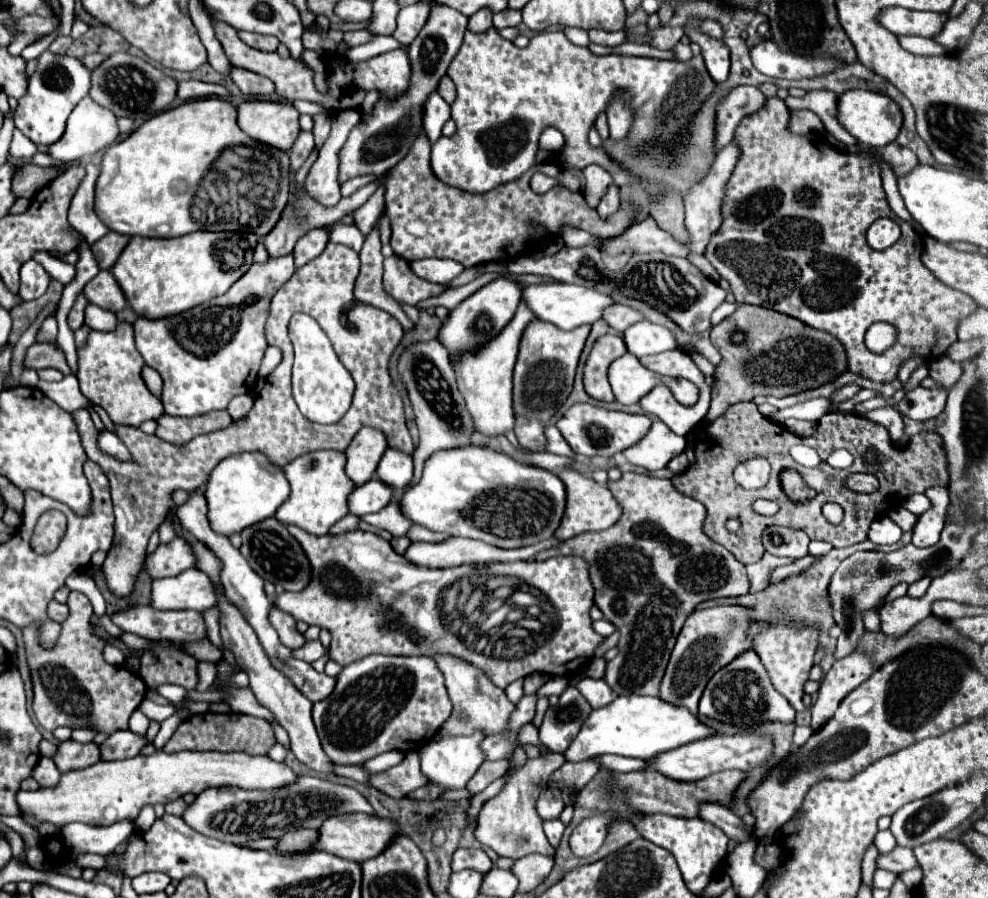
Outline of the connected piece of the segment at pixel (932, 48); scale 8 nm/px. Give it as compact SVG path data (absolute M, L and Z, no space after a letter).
M898 36L898 42L910 50L912 54L944 54L942 46L938 46L936 42L930 42L930 38L922 38L922 36Z

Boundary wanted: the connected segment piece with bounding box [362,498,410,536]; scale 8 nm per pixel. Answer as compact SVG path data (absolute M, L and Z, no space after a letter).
M396 498L386 508L382 508L380 512L364 516L362 520L376 526L376 528L388 530L392 536L404 536L410 530L408 520L404 520L404 516L400 516L400 508L396 508Z

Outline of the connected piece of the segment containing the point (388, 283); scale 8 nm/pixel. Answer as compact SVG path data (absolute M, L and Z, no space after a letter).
M390 256L384 260L384 290L396 300L396 302L402 302L402 304L410 304L410 306L416 306L418 302L424 302L428 298L434 298L438 294L442 294L444 290L448 290L448 286L444 284L432 284L428 280L420 280L412 270L410 270L410 264L398 256Z

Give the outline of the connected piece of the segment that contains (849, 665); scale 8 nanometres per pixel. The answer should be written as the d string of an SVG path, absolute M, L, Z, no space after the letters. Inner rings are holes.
M864 650L852 652L850 656L836 660L826 678L822 680L818 700L811 706L811 727L814 730L822 728L838 708L840 700L856 686L866 682L870 676L872 676L872 658Z

